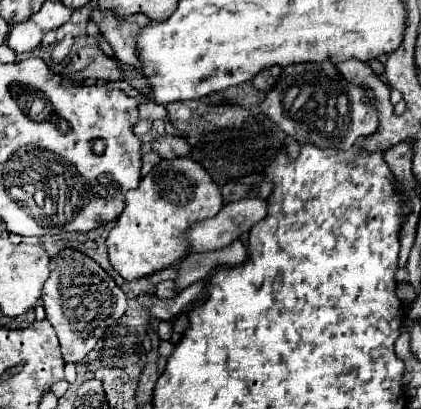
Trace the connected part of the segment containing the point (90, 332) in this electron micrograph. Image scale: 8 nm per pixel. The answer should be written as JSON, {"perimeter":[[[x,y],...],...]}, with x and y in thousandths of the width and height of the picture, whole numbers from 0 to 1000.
{"perimeter":[[[152,606],[119,636],[119,680],[100,704],[100,738],[109,778],[138,817],[157,885],[195,880],[252,802],[276,792],[276,782],[299,763],[299,719],[266,675],[214,626],[171,606]]]}

